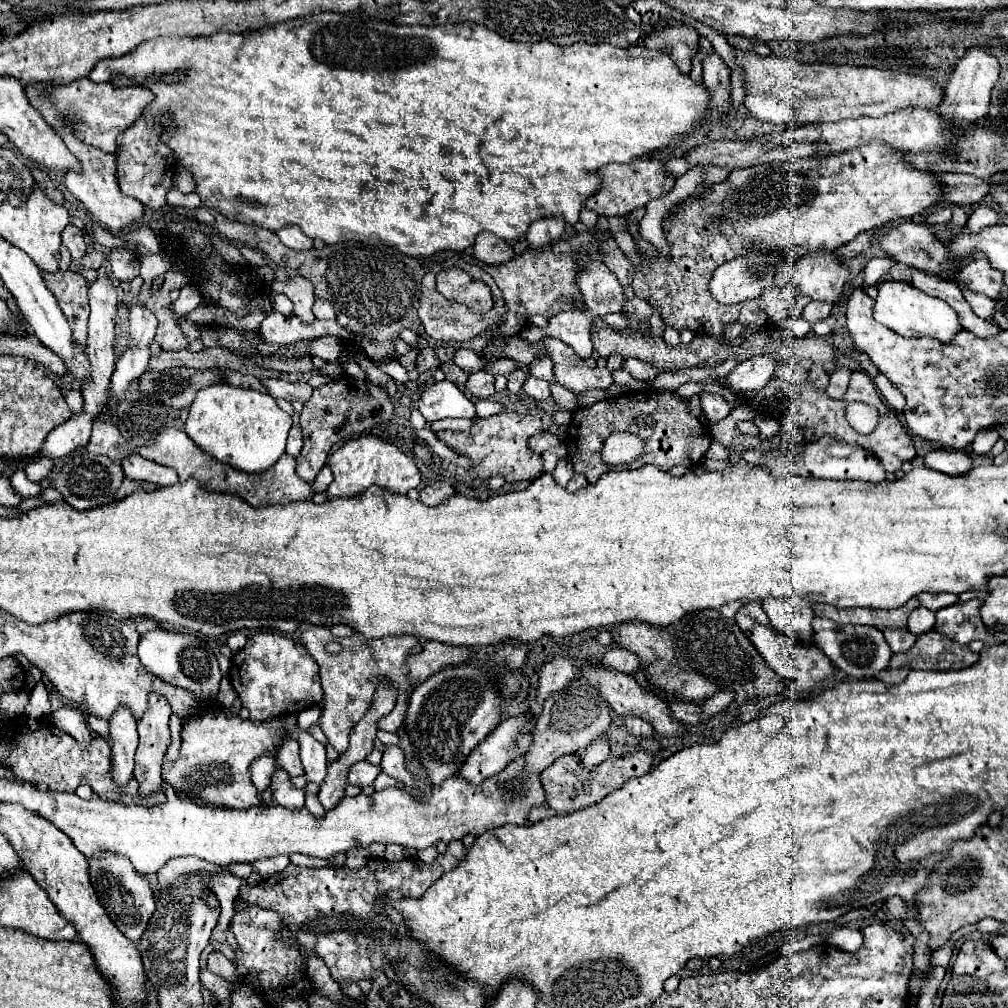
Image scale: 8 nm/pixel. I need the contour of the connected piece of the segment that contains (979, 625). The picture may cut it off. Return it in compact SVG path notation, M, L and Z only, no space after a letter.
M969 600L943 608L937 612L937 622L933 628L937 632L943 632L943 636L955 640L957 644L969 644L973 640L993 644L991 634L987 632L987 626L979 616L981 606L981 600Z

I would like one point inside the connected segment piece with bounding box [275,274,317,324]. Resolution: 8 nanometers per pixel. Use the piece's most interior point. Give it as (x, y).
(301, 292)

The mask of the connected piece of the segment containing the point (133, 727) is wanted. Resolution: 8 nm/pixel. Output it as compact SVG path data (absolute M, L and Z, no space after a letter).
M119 708L109 722L109 728L111 728L111 736L109 736L111 738L111 778L115 780L115 784L123 786L133 778L133 758L137 750L137 720L131 716L127 708Z

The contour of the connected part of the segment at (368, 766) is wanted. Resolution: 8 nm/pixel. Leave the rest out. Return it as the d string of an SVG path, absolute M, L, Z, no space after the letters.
M357 762L357 764L353 764L349 768L347 780L349 780L349 784L355 784L355 786L361 786L363 788L363 786L373 784L373 780L377 778L379 772L381 772L381 768L373 766L371 762Z

